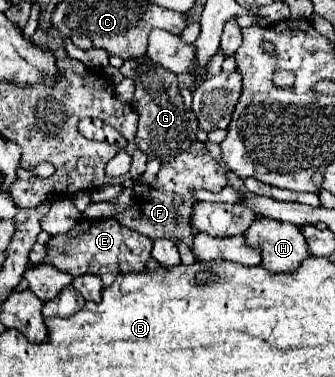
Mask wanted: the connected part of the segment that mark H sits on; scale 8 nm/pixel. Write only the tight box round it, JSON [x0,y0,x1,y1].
[243,218,311,274]

